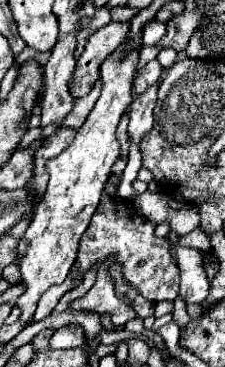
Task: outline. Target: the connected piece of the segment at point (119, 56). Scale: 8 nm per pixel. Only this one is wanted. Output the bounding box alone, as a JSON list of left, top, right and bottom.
[17,37,141,321]

